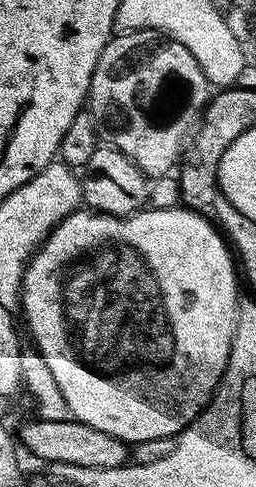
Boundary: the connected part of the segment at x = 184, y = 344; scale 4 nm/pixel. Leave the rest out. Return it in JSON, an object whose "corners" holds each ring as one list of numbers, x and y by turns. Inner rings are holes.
{"corners":[[181,206,172,210,147,207,130,216,109,216,93,210,79,210,61,220,31,256,22,283,20,312,21,315,26,315,26,324,30,327,31,338,34,339,31,340,33,347,38,349,44,362,48,362,48,370,52,370,52,378,56,378,56,386,60,386,64,402,68,402,69,415,88,426,96,426,96,430,104,430,104,434,112,434,112,438,120,438,128,446,133,446,140,442,152,442,152,438,177,437,210,403,223,374,226,373,232,350,240,303,238,280,240,282,236,260,223,233,199,212,192,212]]}

